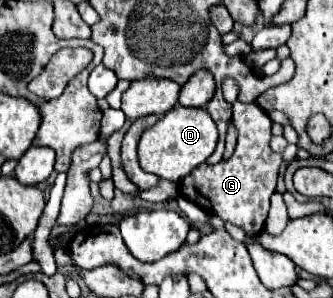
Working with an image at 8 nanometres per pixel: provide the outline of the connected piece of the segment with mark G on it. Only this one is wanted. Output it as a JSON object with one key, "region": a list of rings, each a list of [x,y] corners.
{"region":[[[233,103],[233,126],[237,130],[237,146],[229,160],[221,160],[219,164],[199,164],[191,176],[185,176],[179,182],[181,194],[191,200],[193,204],[201,206],[203,210],[219,216],[221,220],[229,220],[241,226],[247,234],[263,232],[267,212],[269,212],[269,198],[277,188],[277,176],[281,166],[281,154],[275,154],[269,148],[273,138],[271,134],[271,118],[255,103]]]}

